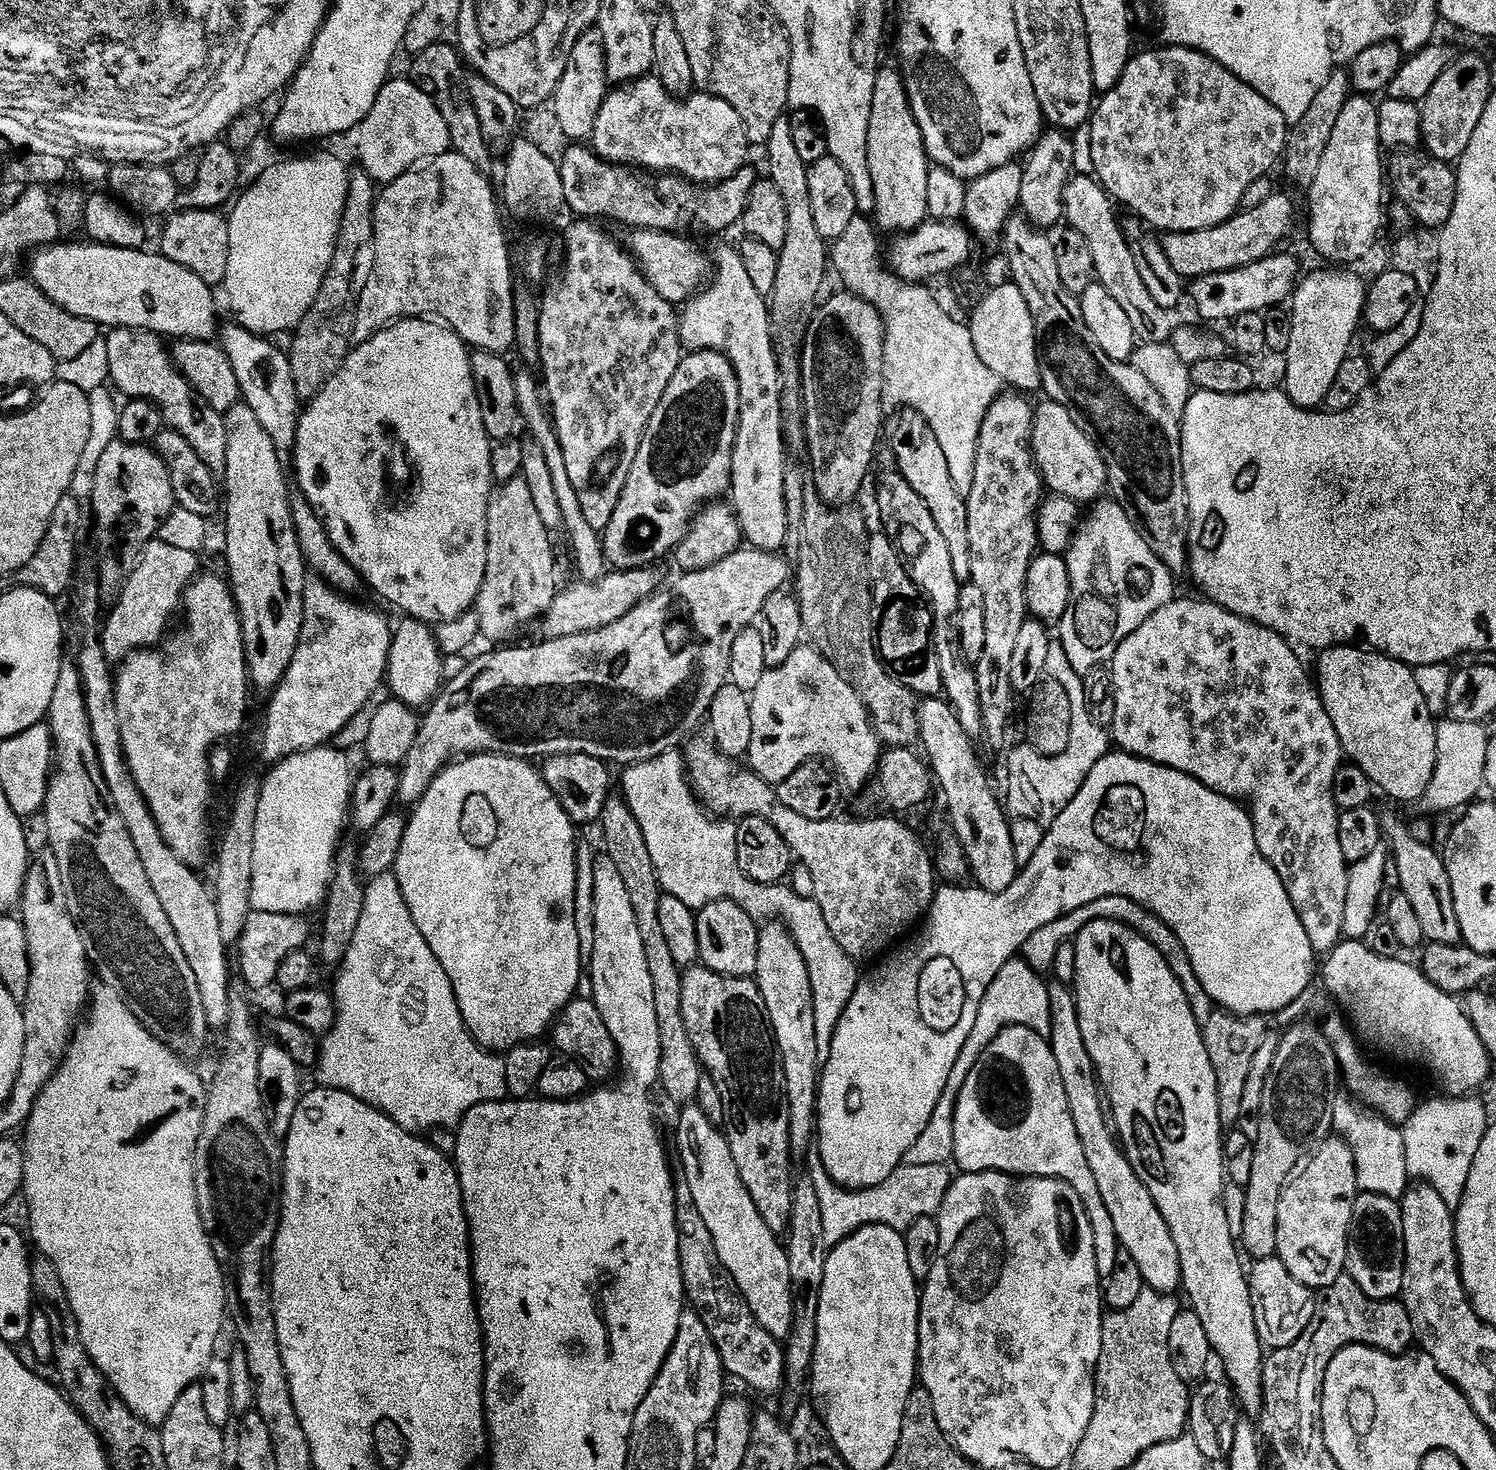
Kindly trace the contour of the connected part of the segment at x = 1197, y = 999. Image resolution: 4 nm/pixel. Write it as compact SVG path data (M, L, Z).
M1121 896L1098 898L1098 902L1090 902L1070 914L1059 916L1054 922L1042 926L1042 930L1034 930L1034 934L1026 938L1022 958L1006 962L1006 966L998 970L998 978L990 982L990 990L986 990L986 998L982 998L982 1006L974 1022L974 1030L970 1030L970 1038L966 1038L966 1044L962 1046L962 1054L958 1054L954 1062L954 1070L950 1070L946 1090L942 1090L942 1098L938 1098L938 1106L934 1106L934 1114L930 1114L930 1122L926 1122L926 1130L922 1130L914 1146L906 1150L904 1164L907 1166L897 1168L893 1176L886 1178L886 1182L878 1186L853 1190L843 1188L840 1184L833 1182L830 1174L826 1174L826 1170L822 1168L822 1158L819 1154L807 1157L809 1166L814 1168L811 1169L810 1175L813 1178L814 1190L818 1190L818 1202L822 1206L822 1230L825 1245L840 1244L850 1234L854 1234L859 1228L864 1228L868 1224L885 1224L891 1228L903 1230L909 1228L914 1222L918 1222L918 1218L936 1216L939 1213L940 1207L944 1205L948 1188L954 1179L953 1173L948 1173L940 1164L949 1163L954 1154L956 1093L962 1090L966 1082L966 1074L974 1070L974 1062L978 1062L982 1050L998 1036L1003 1028L1026 1026L1041 1034L1048 1033L1050 1030L1048 984L1028 964L1051 966L1060 947L1073 943L1076 935L1095 920L1113 920L1142 934L1142 938L1146 938L1146 942L1150 942L1150 946L1154 946L1158 954L1166 958L1170 970L1174 970L1174 978L1178 978L1178 982L1182 984L1182 990L1186 990L1186 998L1190 1000L1190 1010L1194 1012L1194 1018L1202 1026L1210 1022L1210 1014L1214 1010L1214 1005L1210 994L1202 990L1202 982L1198 982L1198 974L1194 974L1194 966L1190 966L1190 958L1186 955L1186 949L1182 947L1182 938L1178 938L1178 934L1174 934L1174 930L1170 930L1170 926L1166 926L1162 918L1138 906L1138 902L1130 902L1130 898Z

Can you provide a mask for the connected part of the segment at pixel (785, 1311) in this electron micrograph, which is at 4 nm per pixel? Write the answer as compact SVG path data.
M684 1106L679 1111L676 1148L684 1167L682 1176L690 1186L690 1194L694 1194L694 1206L698 1206L710 1234L714 1234L718 1258L738 1282L738 1290L742 1290L750 1310L754 1310L754 1318L776 1340L787 1341L794 1314L787 1247L762 1222L762 1214L758 1214L758 1206L754 1206L754 1198L750 1198L750 1190L746 1190L742 1174L738 1174L727 1135L700 1108Z

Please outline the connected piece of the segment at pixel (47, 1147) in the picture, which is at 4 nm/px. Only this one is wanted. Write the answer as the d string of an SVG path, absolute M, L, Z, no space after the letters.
M100 982L100 983L97 983L97 988L96 988L96 985L95 985L95 987L93 987L93 988L92 988L92 989L91 989L91 992L90 992L90 1007L89 1007L89 1008L88 1008L88 1009L87 1009L87 1012L86 1012L86 1015L85 1015L85 1016L84 1016L84 1017L83 1017L83 1020L82 1020L82 1023L81 1023L81 1024L80 1024L80 1025L79 1025L79 1027L77 1027L77 1029L76 1029L76 1031L75 1031L75 1032L73 1032L73 1034L72 1034L72 1039L71 1039L71 1040L69 1040L69 1041L68 1041L68 1050L67 1050L67 1052L65 1052L65 1054L64 1054L64 1058L63 1058L63 1060L61 1060L61 1061L60 1061L60 1065L58 1065L58 1067L56 1067L56 1072L55 1072L55 1073L54 1073L54 1075L53 1075L53 1076L51 1076L51 1078L50 1078L50 1079L48 1079L48 1081L47 1081L47 1082L46 1082L46 1086L45 1086L45 1087L44 1087L44 1088L43 1088L43 1090L42 1090L42 1091L40 1091L40 1093L39 1093L39 1094L38 1094L38 1096L37 1096L37 1098L36 1098L36 1101L35 1101L35 1102L34 1102L34 1106L33 1106L33 1107L32 1107L32 1113L31 1113L31 1114L30 1114L30 1118L29 1118L29 1119L28 1119L28 1123L27 1123L27 1124L25 1124L25 1125L24 1125L24 1127L23 1127L23 1129L22 1129L22 1137L23 1137L23 1136L24 1136L24 1140L23 1140L23 1139L22 1139L22 1147L23 1147L23 1150L24 1150L24 1183L23 1183L23 1185L22 1185L22 1196L25 1196L25 1198L26 1198L26 1199L28 1199L28 1224L29 1224L29 1226L30 1226L30 1227L32 1227L32 1236L33 1236L33 1237L32 1237L32 1236L31 1236L31 1239L32 1239L32 1240L33 1240L33 1241L34 1241L34 1244L35 1244L35 1240L34 1240L34 1239L36 1239L36 1244L37 1244L37 1246L38 1246L38 1247L40 1247L40 1248L37 1248L37 1249L38 1249L38 1252L39 1252L39 1255L42 1255L42 1256L45 1256L45 1258L47 1258L47 1259L48 1259L48 1260L49 1260L49 1261L50 1261L50 1262L54 1262L54 1266L58 1266L58 1274L59 1274L59 1276L61 1276L61 1278L62 1278L62 1286L66 1286L66 1298L70 1298L70 1310L74 1310L74 1318L78 1318L78 1334L82 1334L82 1342L83 1342L83 1343L84 1343L84 1345L85 1345L85 1346L86 1346L86 1350L87 1350L87 1351L88 1351L88 1353L89 1353L89 1354L90 1354L90 1358L91 1358L91 1359L92 1359L92 1361L93 1361L93 1362L94 1362L94 1366L98 1366L98 1370L102 1370L102 1374L103 1374L103 1375L104 1375L104 1377L105 1377L105 1378L107 1378L107 1379L108 1379L108 1381L109 1381L109 1382L110 1382L110 1386L114 1386L114 1390L115 1390L115 1391L116 1391L116 1393L117 1393L117 1394L118 1394L118 1395L119 1395L119 1396L120 1396L120 1397L121 1397L121 1398L122 1398L122 1402L126 1402L126 1406L130 1406L130 1410L131 1410L131 1411L132 1411L132 1412L133 1412L133 1413L134 1413L134 1414L138 1414L138 1418L142 1418L142 1419L143 1419L143 1420L144 1420L144 1421L146 1421L146 1422L147 1422L147 1424L150 1424L150 1425L153 1425L153 1426L160 1426L160 1425L163 1425L163 1422L164 1422L164 1419L166 1419L166 1417L167 1417L167 1416L168 1416L168 1415L169 1415L169 1414L170 1414L170 1410L174 1410L174 1402L176 1402L176 1401L177 1401L177 1400L178 1400L178 1398L180 1398L180 1397L181 1397L181 1396L182 1396L182 1394L183 1394L183 1393L184 1393L184 1391L185 1391L185 1389L187 1389L187 1388L189 1388L189 1387L191 1387L191 1386L192 1386L192 1385L195 1385L195 1384L196 1384L196 1383L197 1383L197 1381L199 1381L199 1378L200 1378L200 1376L201 1376L201 1374L203 1374L203 1372L204 1372L204 1371L205 1371L205 1370L206 1370L206 1362L210 1362L210 1361L211 1361L211 1360L212 1360L212 1357L213 1357L213 1356L215 1356L215 1355L217 1355L217 1352L218 1352L218 1348L216 1348L216 1339L218 1339L218 1338L219 1338L219 1336L220 1336L220 1331L222 1331L222 1330L223 1330L223 1328L224 1328L224 1324L225 1324L225 1328L226 1328L226 1309L227 1309L227 1306L228 1306L228 1285L227 1285L227 1284L225 1284L225 1283L224 1283L224 1271L223 1271L223 1270L222 1270L222 1269L220 1269L220 1263L219 1263L219 1262L218 1262L218 1258L217 1258L217 1257L216 1257L216 1255L215 1255L215 1254L214 1254L214 1250L213 1250L213 1249L212 1249L212 1239L210 1239L210 1237L209 1237L209 1236L208 1236L208 1235L207 1235L207 1234L206 1234L206 1230L205 1230L205 1229L204 1229L204 1227L203 1227L203 1226L202 1226L202 1218L201 1218L201 1217L200 1217L200 1215L199 1215L199 1214L198 1214L198 1202L197 1202L197 1201L196 1201L196 1187L195 1187L195 1186L194 1186L194 1158L195 1158L195 1157L196 1157L196 1147L197 1147L197 1146L198 1146L198 1134L199 1134L199 1133L200 1133L200 1131L201 1131L201 1130L202 1130L202 1122L203 1122L203 1121L204 1121L204 1107L205 1107L205 1106L206 1106L206 1102L207 1102L207 1101L208 1101L208 1094L207 1094L207 1091L206 1091L206 1084L205 1084L205 1081L204 1081L204 1084L203 1084L203 1082L202 1082L202 1081L200 1081L200 1076L199 1076L199 1074L198 1074L198 1073L196 1073L196 1072L195 1072L195 1070L194 1070L194 1069L192 1069L192 1068L191 1068L191 1066L190 1066L190 1065L188 1065L188 1064L191 1064L191 1063L189 1063L189 1061L188 1061L188 1060L187 1060L187 1059L185 1059L185 1057L183 1057L183 1056L181 1056L181 1055L180 1055L180 1053L178 1053L178 1052L173 1052L173 1051L172 1051L172 1049L171 1049L171 1048L167 1048L167 1046L165 1046L165 1044L164 1044L164 1043L162 1043L162 1042L161 1042L161 1041L160 1041L160 1040L159 1040L159 1039L158 1039L158 1038L154 1038L154 1034L150 1034L150 1030L146 1030L146 1026L142 1026L142 1022L138 1022L138 1018L134 1018L134 1014L133 1014L133 1013L132 1013L132 1012L131 1012L131 1011L130 1011L130 1009L129 1009L129 1008L128 1008L128 1007L127 1007L127 1006L126 1006L126 1002L122 1002L122 998L118 998L118 994L114 994L114 990L110 990L110 989L109 989L109 988L108 988L108 987L107 987L107 986L106 986L106 985L104 985L104 984L103 984L103 982Z

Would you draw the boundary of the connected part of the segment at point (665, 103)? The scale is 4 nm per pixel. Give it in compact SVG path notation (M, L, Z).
M654 74L641 76L607 93L590 137L596 155L617 166L635 166L652 174L675 174L693 184L715 184L745 167L750 151L738 110L717 96L671 96Z

